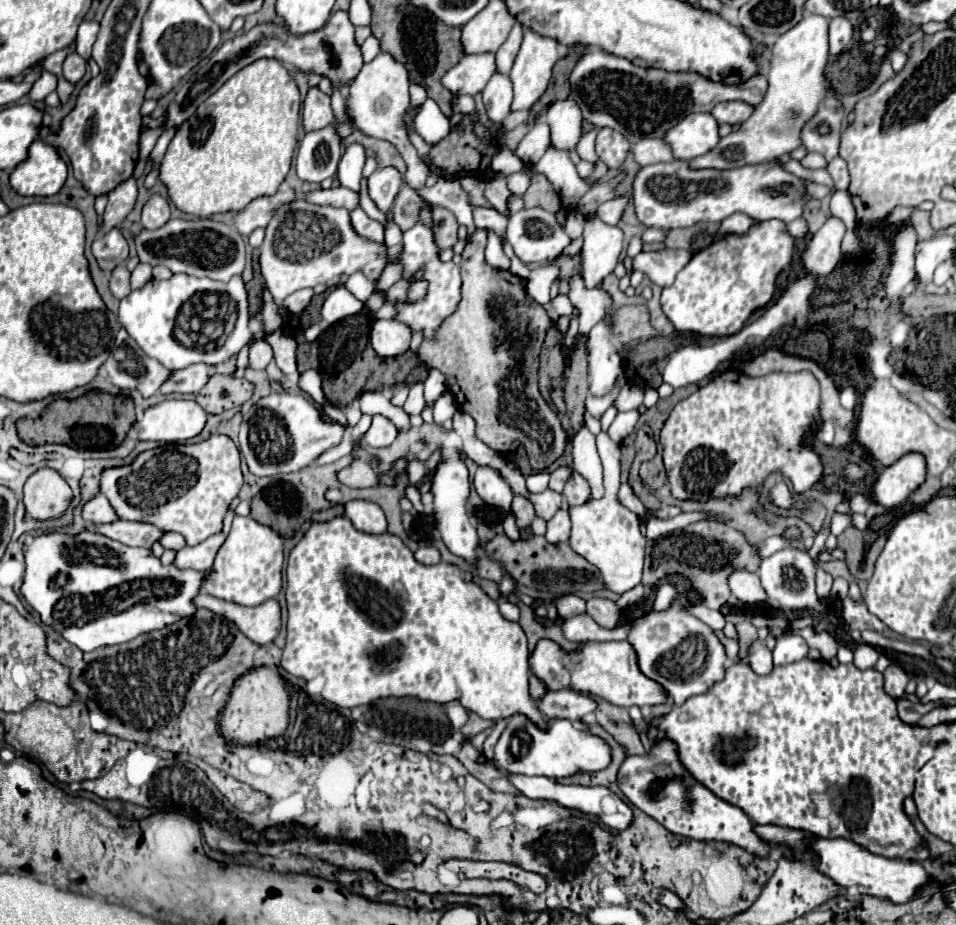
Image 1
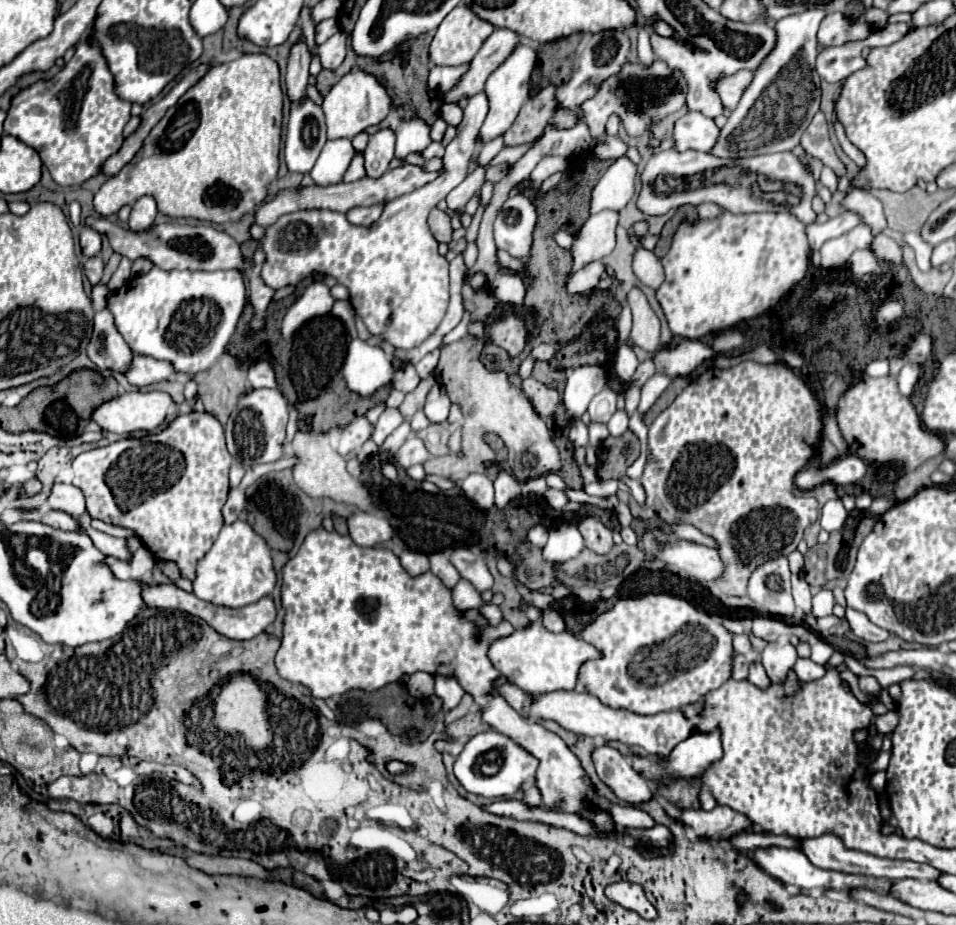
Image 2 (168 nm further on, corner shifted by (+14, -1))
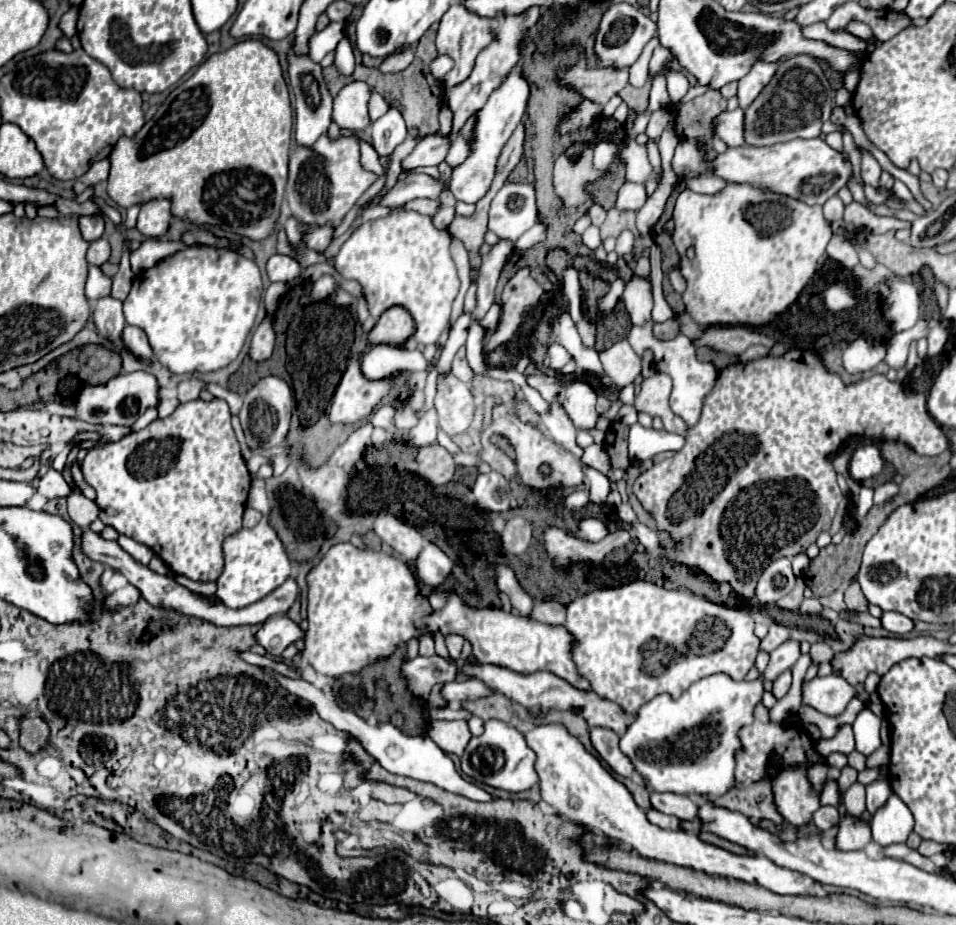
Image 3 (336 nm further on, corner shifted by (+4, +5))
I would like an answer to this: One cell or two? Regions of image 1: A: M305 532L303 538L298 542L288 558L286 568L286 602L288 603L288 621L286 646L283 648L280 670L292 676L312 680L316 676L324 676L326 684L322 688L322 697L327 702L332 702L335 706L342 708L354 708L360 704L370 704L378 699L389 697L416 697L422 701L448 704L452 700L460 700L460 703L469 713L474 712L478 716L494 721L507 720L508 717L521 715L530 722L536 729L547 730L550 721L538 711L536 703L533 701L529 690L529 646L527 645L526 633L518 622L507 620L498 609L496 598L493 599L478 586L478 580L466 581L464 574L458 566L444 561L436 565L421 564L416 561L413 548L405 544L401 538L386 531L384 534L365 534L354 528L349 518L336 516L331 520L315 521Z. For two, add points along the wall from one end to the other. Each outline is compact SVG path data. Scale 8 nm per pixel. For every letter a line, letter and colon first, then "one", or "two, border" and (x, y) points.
A: one

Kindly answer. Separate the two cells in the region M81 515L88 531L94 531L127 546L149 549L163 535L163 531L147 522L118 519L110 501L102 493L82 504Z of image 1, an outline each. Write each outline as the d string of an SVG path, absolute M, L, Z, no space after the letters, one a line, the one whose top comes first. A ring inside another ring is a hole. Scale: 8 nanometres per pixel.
M102 493L96 494L81 507L81 515L85 522L94 524L114 522L118 520L110 501Z
M118 519L114 522L100 524L85 523L88 531L94 531L106 538L122 542L127 546L141 547L141 549L149 549L163 535L163 531L147 522Z

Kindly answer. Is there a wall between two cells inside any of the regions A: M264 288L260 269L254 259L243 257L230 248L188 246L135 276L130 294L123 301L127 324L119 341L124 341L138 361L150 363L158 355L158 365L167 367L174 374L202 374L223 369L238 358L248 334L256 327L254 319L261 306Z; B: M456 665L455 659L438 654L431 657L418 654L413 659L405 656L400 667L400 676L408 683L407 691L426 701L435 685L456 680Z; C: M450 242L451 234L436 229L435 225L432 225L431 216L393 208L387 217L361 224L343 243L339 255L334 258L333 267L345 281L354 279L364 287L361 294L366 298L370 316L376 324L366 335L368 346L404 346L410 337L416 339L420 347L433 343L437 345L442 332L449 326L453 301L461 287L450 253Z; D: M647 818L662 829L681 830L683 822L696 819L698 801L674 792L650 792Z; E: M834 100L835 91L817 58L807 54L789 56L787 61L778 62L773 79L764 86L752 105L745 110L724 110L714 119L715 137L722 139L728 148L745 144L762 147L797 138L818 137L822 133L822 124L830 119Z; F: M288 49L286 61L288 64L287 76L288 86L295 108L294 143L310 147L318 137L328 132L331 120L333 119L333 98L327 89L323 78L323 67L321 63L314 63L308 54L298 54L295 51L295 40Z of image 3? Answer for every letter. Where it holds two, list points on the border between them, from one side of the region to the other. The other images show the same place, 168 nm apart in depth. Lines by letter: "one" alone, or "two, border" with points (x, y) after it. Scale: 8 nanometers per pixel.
A: two, border (127, 324), (137, 326), (144, 333), (153, 356)
B: one
C: two, border (377, 320), (387, 308), (395, 305), (402, 306), (413, 320), (413, 336)
D: two, border (650, 808), (677, 816), (682, 822)
E: two, border (745, 110), (743, 132), (745, 143)
F: one

